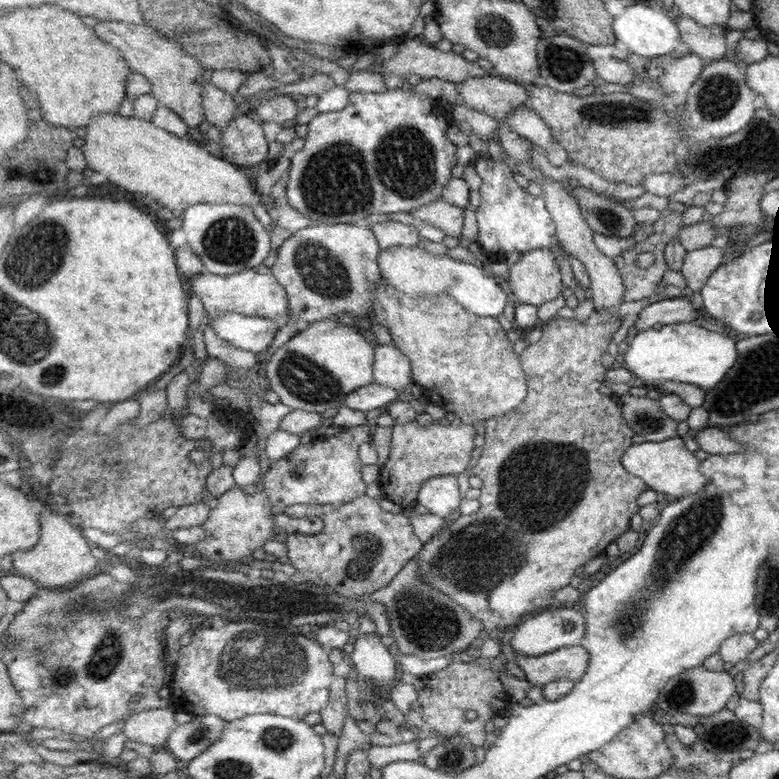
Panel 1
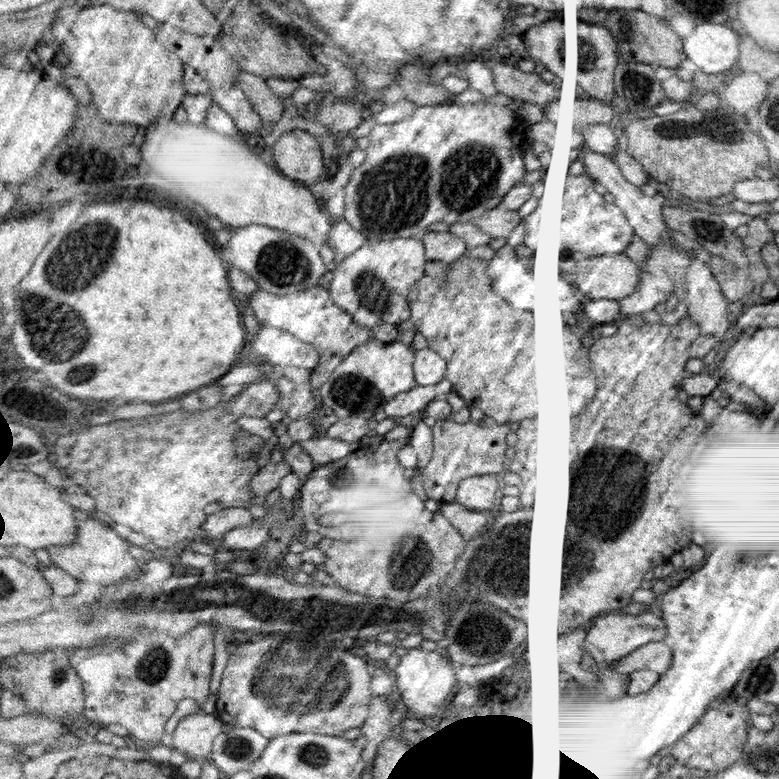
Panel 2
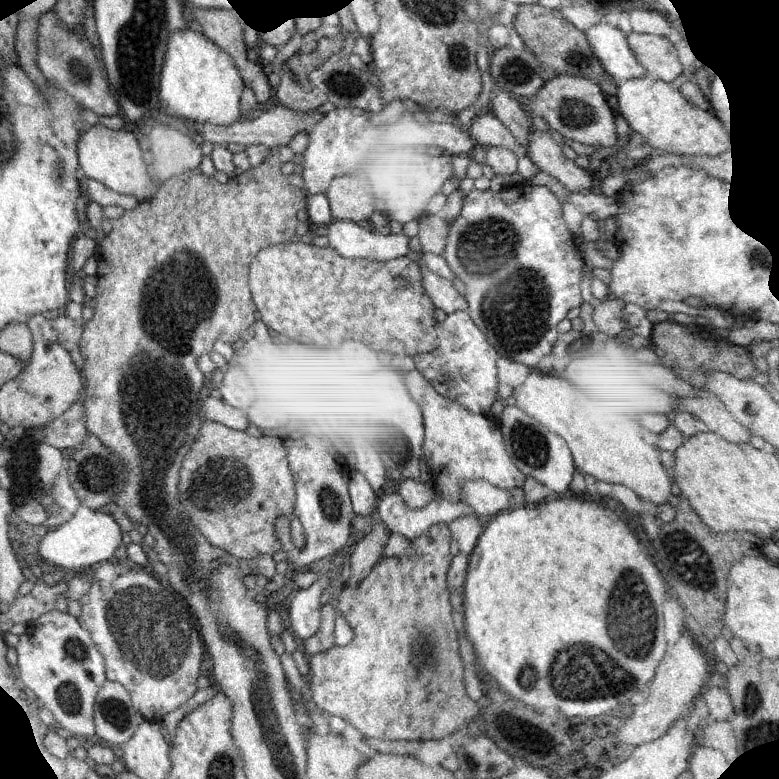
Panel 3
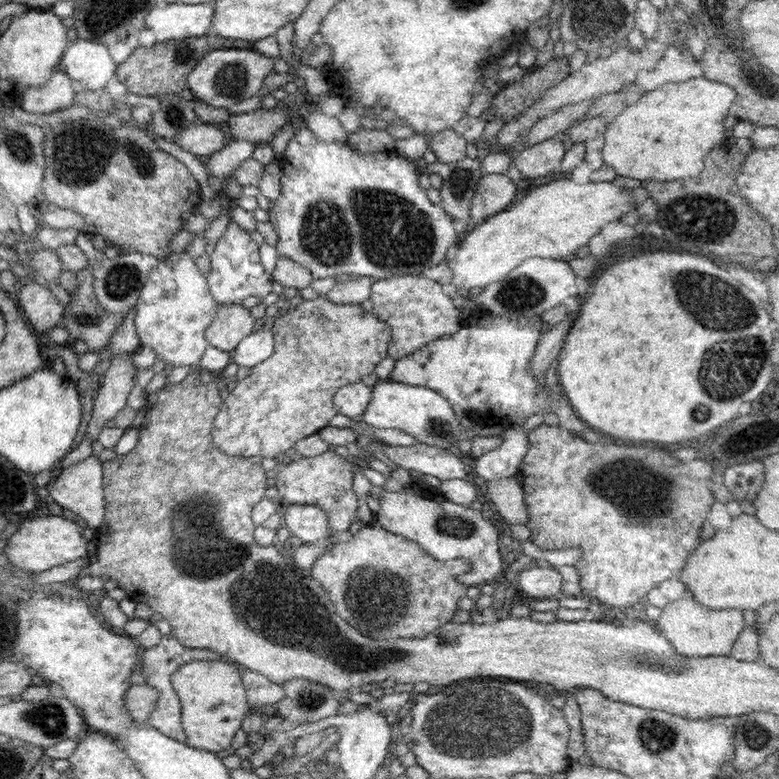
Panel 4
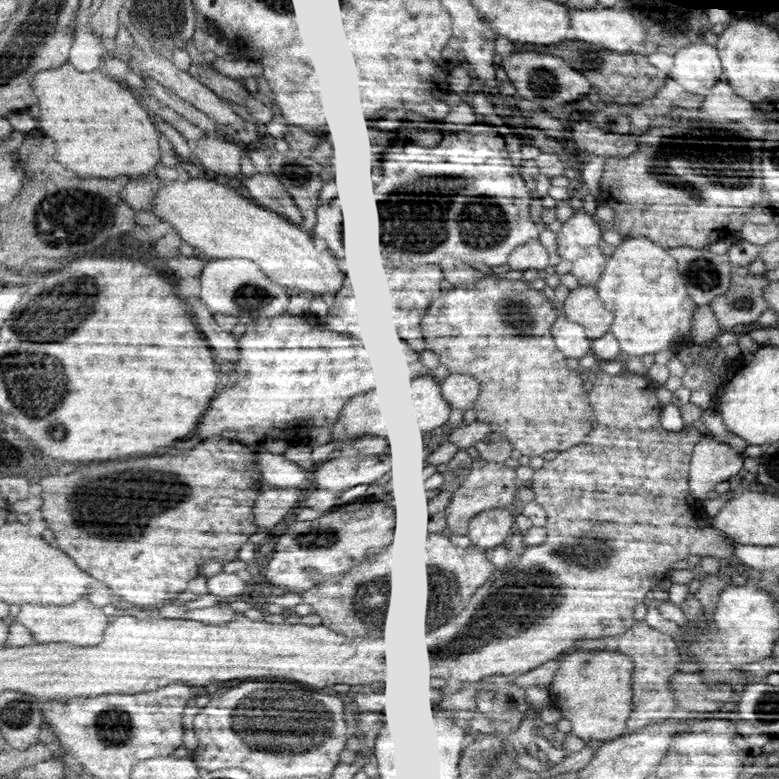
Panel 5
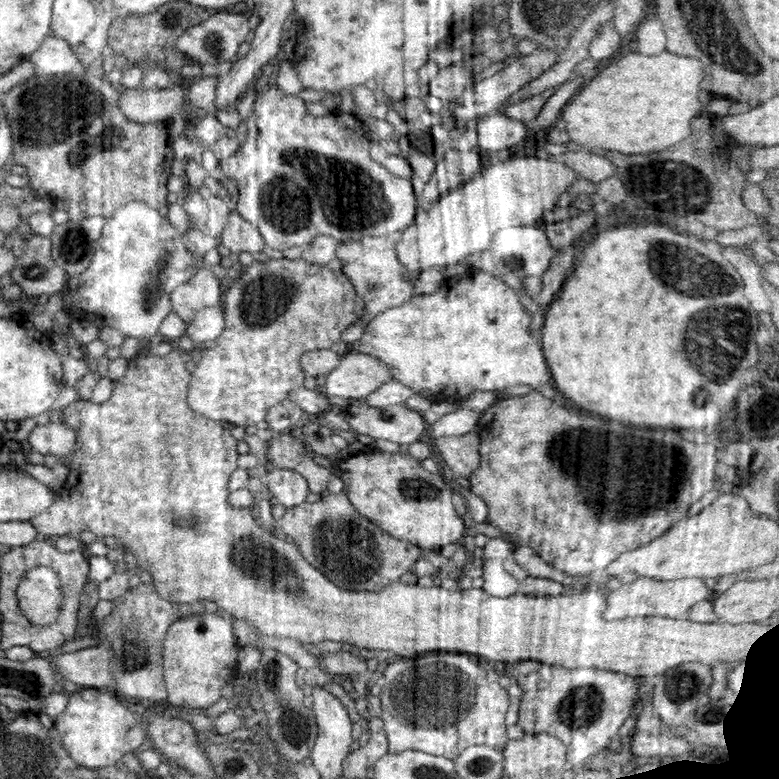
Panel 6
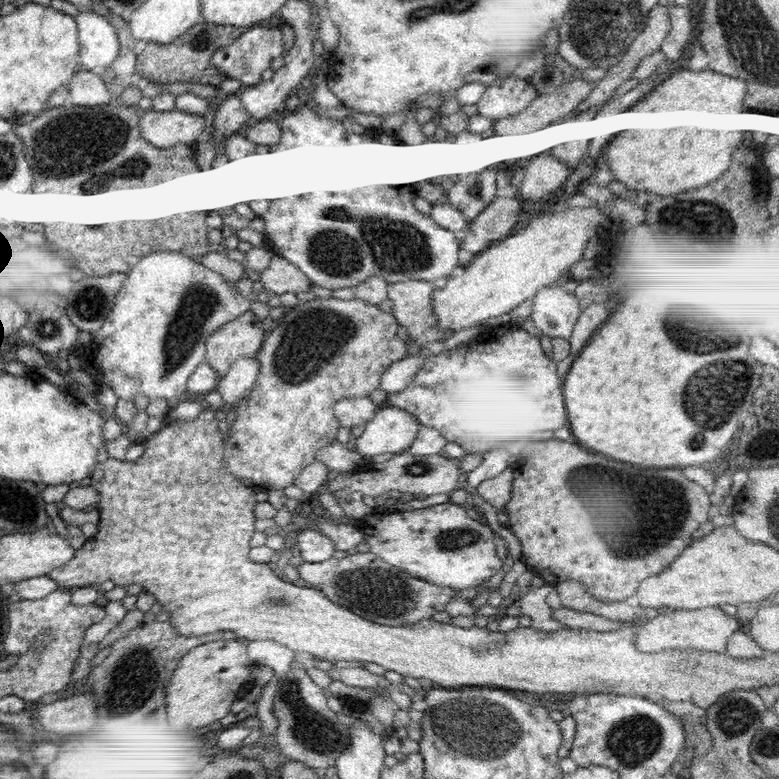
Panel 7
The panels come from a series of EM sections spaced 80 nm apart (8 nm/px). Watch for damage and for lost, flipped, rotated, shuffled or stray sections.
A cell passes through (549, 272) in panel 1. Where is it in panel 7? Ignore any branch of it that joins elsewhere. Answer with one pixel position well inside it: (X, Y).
(240, 337)

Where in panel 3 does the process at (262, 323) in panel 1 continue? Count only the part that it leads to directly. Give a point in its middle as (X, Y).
(483, 499)

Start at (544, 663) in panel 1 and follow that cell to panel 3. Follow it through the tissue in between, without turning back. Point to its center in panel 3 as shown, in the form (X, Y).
(15, 339)

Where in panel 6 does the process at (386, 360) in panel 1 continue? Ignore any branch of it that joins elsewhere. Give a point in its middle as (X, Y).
(317, 363)

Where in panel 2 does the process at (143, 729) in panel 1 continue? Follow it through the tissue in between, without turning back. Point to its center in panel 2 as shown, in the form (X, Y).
(196, 735)

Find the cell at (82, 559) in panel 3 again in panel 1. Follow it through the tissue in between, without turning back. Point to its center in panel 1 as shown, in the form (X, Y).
(372, 659)

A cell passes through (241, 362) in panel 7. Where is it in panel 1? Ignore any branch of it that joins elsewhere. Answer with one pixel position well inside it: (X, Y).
(411, 271)

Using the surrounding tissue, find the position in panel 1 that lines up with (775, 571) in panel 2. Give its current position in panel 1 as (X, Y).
(709, 558)

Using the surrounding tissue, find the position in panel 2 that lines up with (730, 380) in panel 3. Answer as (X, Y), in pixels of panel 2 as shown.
(215, 22)

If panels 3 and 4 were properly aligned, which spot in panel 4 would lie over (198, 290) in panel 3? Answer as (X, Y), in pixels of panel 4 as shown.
(202, 509)

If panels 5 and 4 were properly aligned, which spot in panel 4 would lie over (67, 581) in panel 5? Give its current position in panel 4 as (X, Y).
(694, 580)

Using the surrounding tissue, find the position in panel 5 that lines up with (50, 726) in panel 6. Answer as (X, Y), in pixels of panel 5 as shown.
(752, 754)

